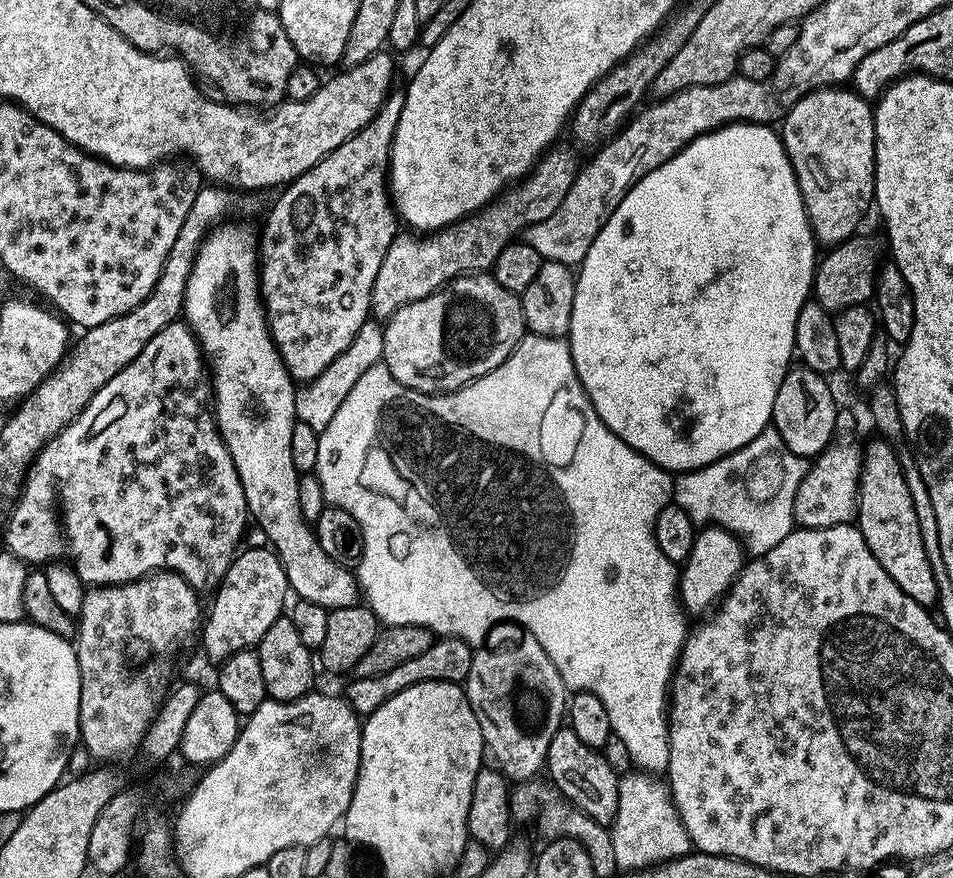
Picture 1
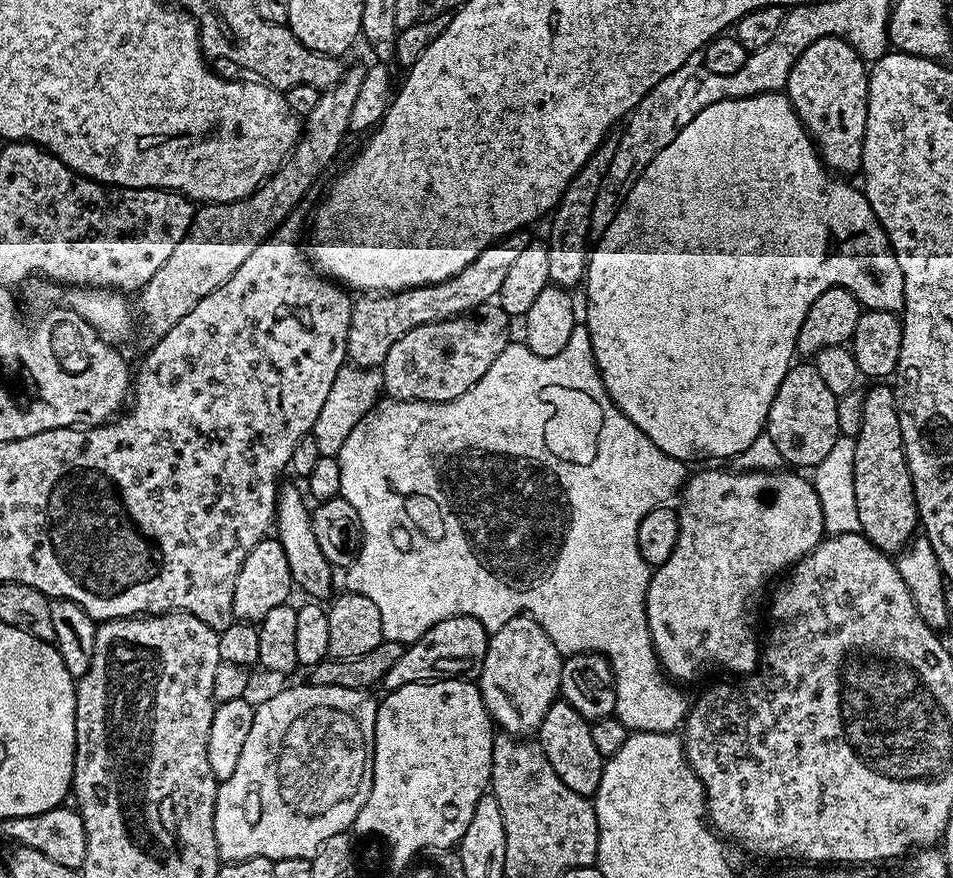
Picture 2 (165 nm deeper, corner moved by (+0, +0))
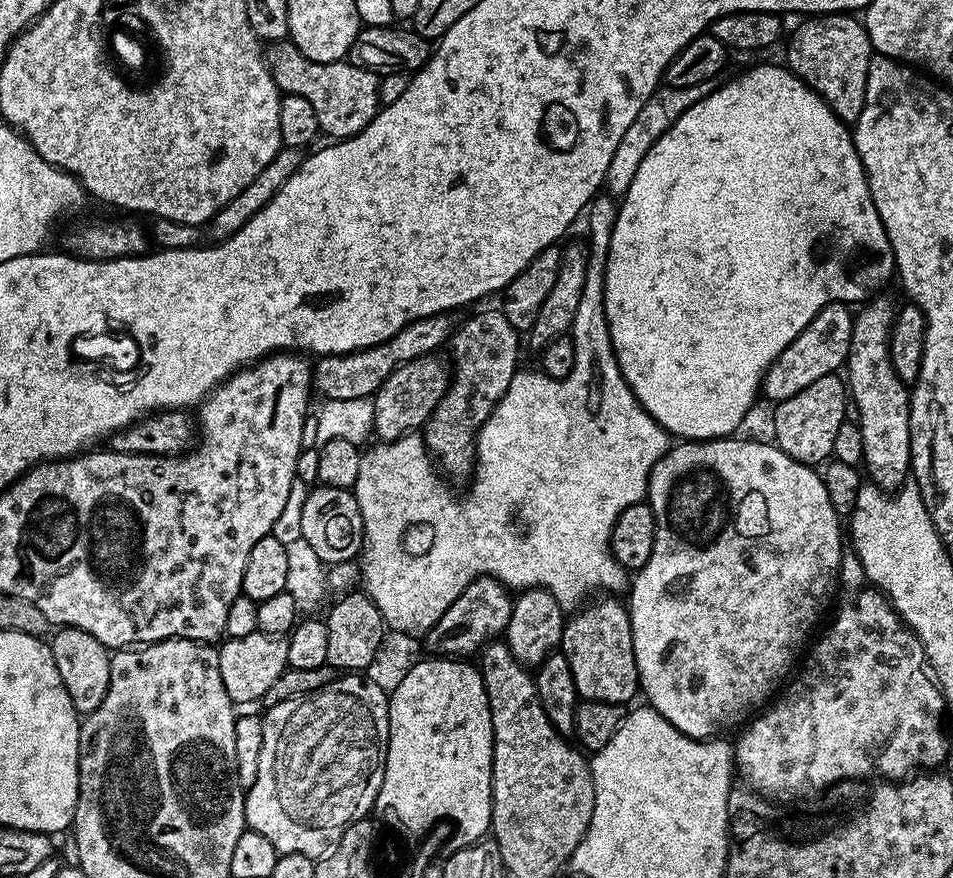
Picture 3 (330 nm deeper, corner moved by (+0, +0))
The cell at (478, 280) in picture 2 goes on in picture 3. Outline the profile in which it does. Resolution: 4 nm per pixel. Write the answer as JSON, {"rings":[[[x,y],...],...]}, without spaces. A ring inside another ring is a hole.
{"rings":[[[445,314],[442,316],[427,316],[421,320],[410,322],[394,338],[382,342],[373,348],[363,348],[357,352],[347,352],[341,356],[322,356],[315,361],[312,369],[312,383],[317,393],[321,392],[324,400],[341,400],[342,398],[375,397],[377,390],[406,362],[414,362],[423,356],[431,356],[437,350],[449,343],[454,331],[453,317]]]}

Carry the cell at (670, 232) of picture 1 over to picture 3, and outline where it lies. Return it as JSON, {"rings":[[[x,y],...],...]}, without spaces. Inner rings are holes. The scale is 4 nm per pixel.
{"rings":[[[756,64],[753,68],[746,69],[741,74],[740,80],[732,80],[729,84],[721,83],[711,94],[703,96],[698,102],[694,102],[694,106],[690,106],[690,110],[686,110],[686,114],[678,117],[670,126],[670,130],[666,130],[666,134],[662,134],[662,138],[658,138],[658,142],[654,142],[654,146],[650,146],[650,154],[646,154],[646,158],[642,158],[642,162],[638,166],[638,174],[634,174],[634,182],[630,182],[630,190],[619,201],[614,230],[610,238],[608,261],[604,271],[604,305],[606,306],[606,322],[610,326],[610,342],[614,346],[614,354],[618,366],[622,370],[622,378],[626,378],[634,398],[638,398],[638,402],[646,410],[646,414],[650,414],[650,418],[654,418],[654,422],[658,422],[658,426],[662,426],[673,437],[680,436],[676,438],[684,442],[722,440],[739,433],[736,431],[739,430],[740,423],[747,418],[748,411],[751,410],[756,396],[758,400],[758,393],[761,391],[768,367],[776,361],[778,354],[782,354],[782,350],[786,350],[786,346],[790,346],[790,342],[794,342],[794,338],[798,338],[798,334],[802,334],[802,330],[806,330],[806,326],[814,318],[814,314],[818,314],[818,310],[822,310],[828,304],[838,303],[856,306],[867,301],[883,289],[880,287],[891,276],[893,279],[895,268],[896,260],[892,256],[890,238],[882,226],[882,218],[878,218],[874,198],[868,189],[868,176],[864,173],[856,143],[852,141],[849,125],[838,119],[826,101],[809,84],[802,83],[794,75],[791,68],[787,66],[779,68],[776,64]]]}

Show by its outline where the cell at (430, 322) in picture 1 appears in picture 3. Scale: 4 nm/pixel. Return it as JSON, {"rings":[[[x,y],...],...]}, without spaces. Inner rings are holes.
{"rings":[[[439,355],[423,356],[414,362],[406,362],[382,382],[374,397],[375,435],[381,441],[397,440],[409,435],[410,430],[423,429],[438,406],[440,399],[446,394],[450,383],[450,368],[447,363],[439,360]]]}

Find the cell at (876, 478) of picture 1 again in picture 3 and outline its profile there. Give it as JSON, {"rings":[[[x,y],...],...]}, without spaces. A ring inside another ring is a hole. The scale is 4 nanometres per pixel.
{"rings":[[[877,294],[855,313],[846,361],[846,387],[858,408],[864,451],[862,464],[868,467],[867,479],[884,490],[899,489],[909,479],[911,465],[910,388],[898,378],[898,374],[894,374],[888,349],[896,310],[895,303],[891,304],[884,294]]]}

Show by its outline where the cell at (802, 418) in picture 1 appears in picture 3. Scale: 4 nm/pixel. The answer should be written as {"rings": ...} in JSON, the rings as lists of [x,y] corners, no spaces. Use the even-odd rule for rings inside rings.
{"rings":[[[833,374],[826,378],[818,378],[818,382],[810,382],[806,390],[798,390],[798,394],[779,401],[775,405],[776,413],[772,416],[772,432],[776,435],[776,447],[803,464],[823,465],[832,456],[838,426],[846,422],[844,411],[849,398],[850,393],[845,381],[839,375]]]}

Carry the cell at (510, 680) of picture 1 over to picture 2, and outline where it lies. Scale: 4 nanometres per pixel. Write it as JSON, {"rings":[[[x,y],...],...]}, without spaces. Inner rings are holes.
{"rings":[[[515,616],[488,637],[486,662],[478,677],[478,687],[493,725],[501,733],[532,738],[546,718],[546,710],[560,696],[564,660],[550,642],[546,630],[532,616]]]}

